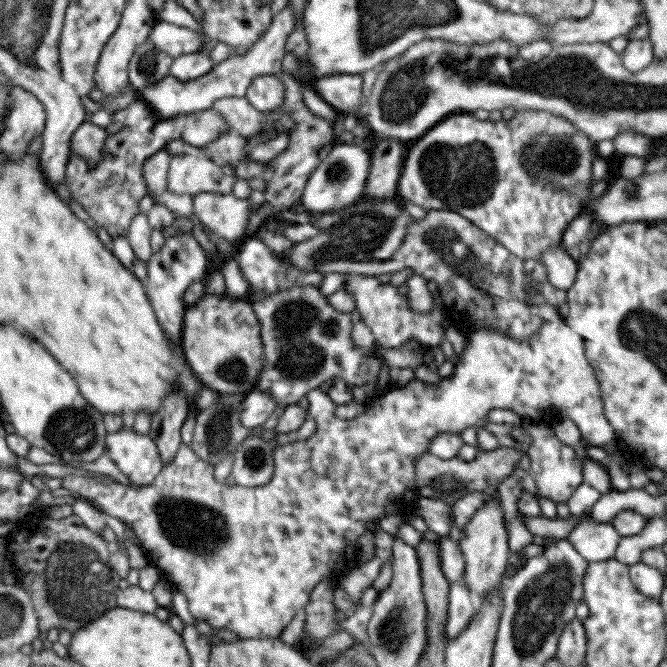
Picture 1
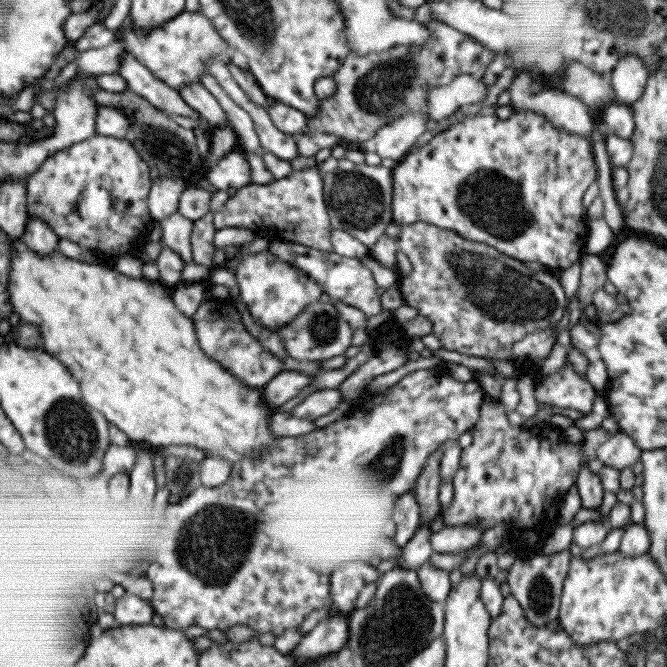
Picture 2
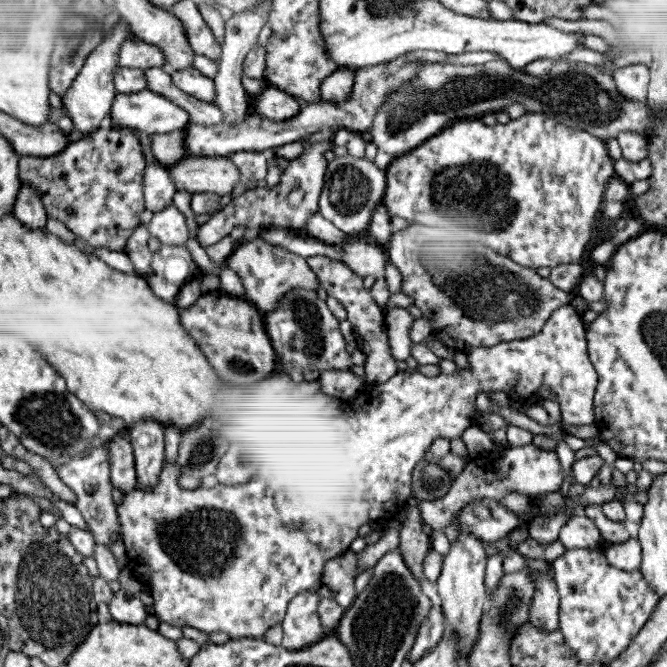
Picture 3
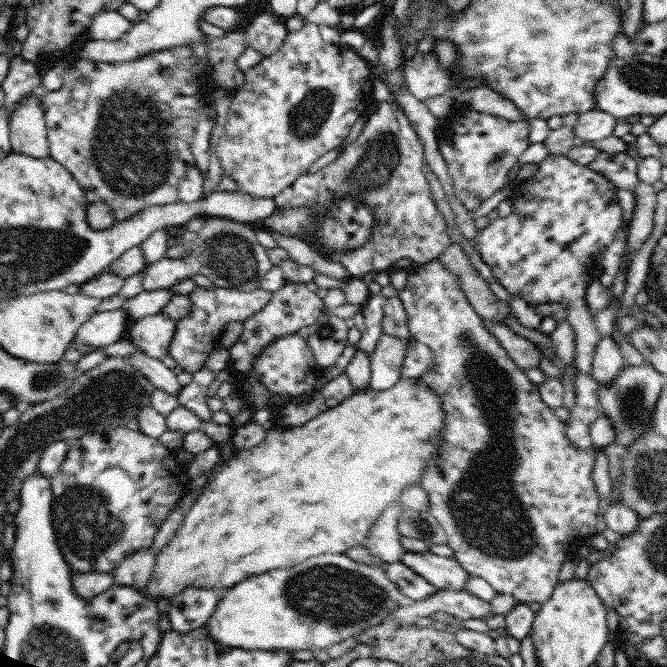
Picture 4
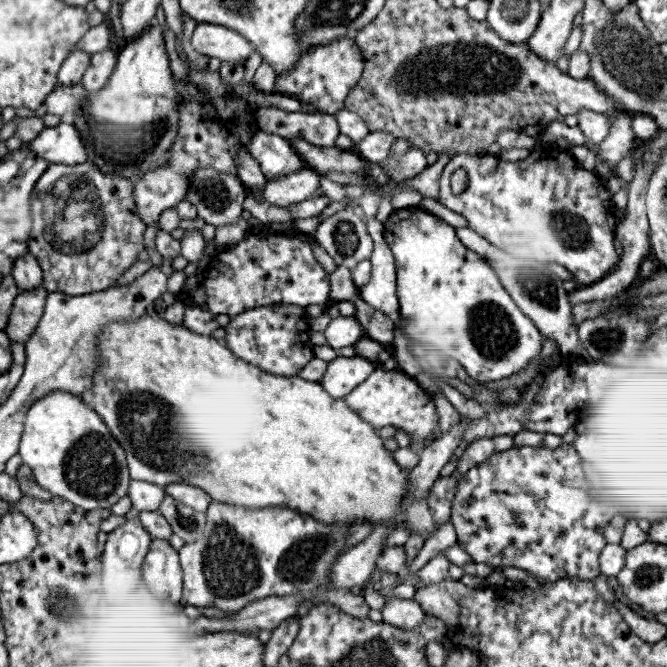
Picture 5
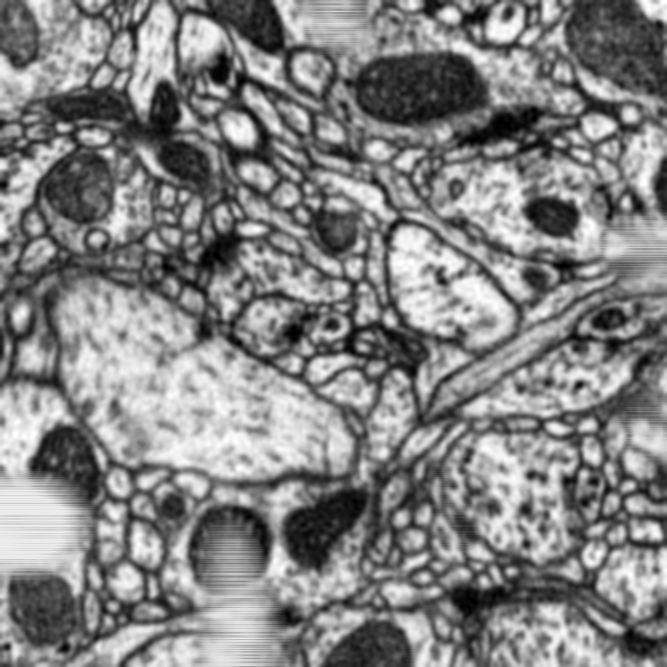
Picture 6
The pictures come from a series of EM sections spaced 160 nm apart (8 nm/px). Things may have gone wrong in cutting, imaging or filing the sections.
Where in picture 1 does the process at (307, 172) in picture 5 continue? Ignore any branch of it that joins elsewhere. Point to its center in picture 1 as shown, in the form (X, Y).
(187, 174)

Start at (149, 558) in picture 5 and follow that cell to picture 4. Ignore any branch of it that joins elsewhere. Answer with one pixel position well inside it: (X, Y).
(443, 573)

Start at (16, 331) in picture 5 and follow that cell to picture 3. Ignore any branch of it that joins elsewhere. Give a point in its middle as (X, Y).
(29, 210)

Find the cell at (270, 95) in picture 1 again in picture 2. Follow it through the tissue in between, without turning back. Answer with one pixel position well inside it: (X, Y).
(286, 119)

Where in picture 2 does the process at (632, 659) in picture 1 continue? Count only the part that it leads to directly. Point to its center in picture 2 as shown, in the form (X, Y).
(606, 599)

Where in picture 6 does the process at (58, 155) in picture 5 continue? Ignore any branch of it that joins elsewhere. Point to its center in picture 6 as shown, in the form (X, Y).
(90, 136)

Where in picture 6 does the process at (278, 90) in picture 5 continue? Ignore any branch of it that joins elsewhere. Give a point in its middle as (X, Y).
(308, 71)

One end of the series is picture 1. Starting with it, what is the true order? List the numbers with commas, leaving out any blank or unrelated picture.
1, 3, 2, 4, 6, 5

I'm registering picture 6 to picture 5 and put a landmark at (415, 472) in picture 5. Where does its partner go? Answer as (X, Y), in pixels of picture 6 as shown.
(402, 459)

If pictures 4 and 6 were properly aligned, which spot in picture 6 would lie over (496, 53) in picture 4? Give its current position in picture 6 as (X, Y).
(661, 349)

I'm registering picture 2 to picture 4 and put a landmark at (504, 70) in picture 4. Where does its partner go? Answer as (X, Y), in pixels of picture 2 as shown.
(648, 362)

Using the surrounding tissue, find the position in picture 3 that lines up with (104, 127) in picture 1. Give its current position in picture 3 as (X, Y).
(76, 134)

